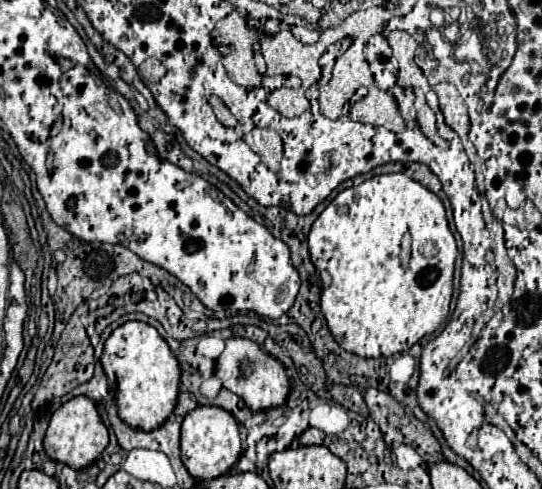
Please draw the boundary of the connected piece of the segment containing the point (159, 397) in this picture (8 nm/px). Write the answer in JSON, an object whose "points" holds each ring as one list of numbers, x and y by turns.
{"points":[[128,321,114,329,104,343,102,363,106,371,114,371,118,383,118,415,124,423,140,431,154,431,166,423,174,413,174,403,178,403,180,365,168,343,152,325]]}

